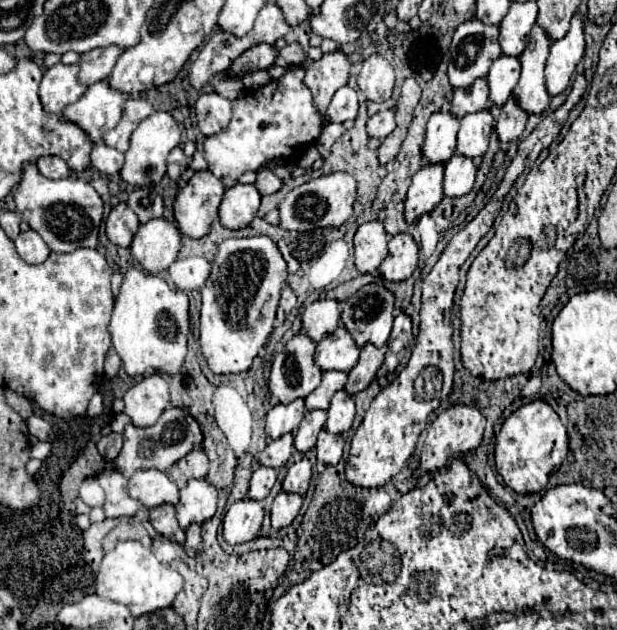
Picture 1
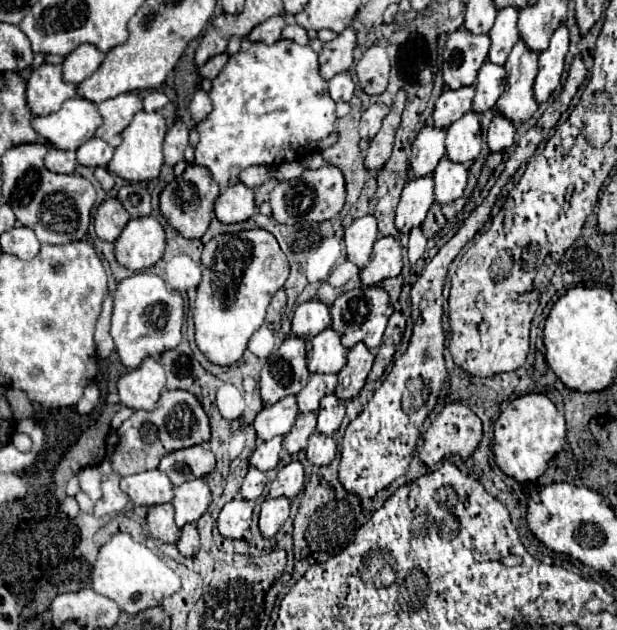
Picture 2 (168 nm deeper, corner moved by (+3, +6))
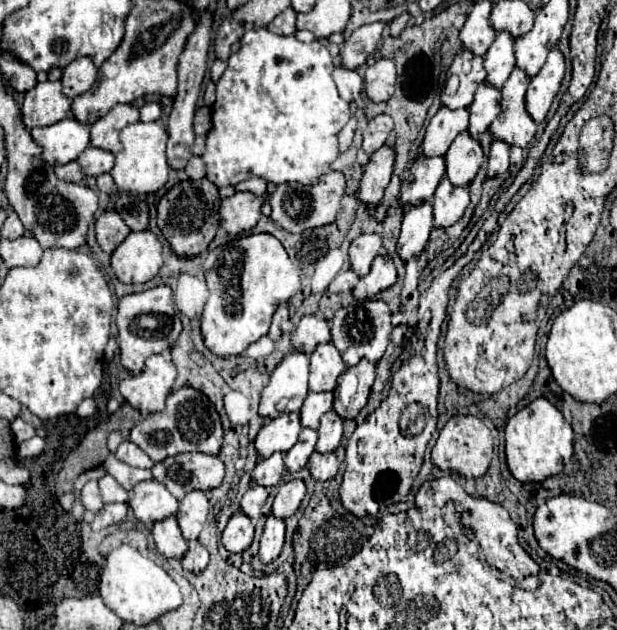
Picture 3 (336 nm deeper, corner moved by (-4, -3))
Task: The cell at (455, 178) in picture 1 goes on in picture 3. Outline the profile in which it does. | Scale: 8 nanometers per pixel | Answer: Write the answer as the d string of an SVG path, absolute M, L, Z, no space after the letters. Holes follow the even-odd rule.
M443 178L433 196L433 224L437 228L453 226L457 220L461 220L467 204L469 192L461 186L451 186L451 182Z

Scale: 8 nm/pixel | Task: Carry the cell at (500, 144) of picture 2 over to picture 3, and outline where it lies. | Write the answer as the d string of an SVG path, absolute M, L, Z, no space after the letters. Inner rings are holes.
M495 140L491 144L491 154L489 154L489 164L487 164L487 178L499 176L509 170L509 144Z

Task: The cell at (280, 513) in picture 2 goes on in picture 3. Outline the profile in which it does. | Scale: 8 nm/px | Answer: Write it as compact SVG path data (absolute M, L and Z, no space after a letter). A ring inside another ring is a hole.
M269 516L265 522L263 536L261 536L261 546L259 546L261 562L269 564L269 562L277 560L277 556L281 554L281 548L283 548L283 538L285 538L285 522L275 516Z

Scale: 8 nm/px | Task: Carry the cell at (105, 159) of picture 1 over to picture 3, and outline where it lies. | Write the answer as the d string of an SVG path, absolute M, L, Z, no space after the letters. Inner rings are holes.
M87 146L79 158L77 158L79 166L81 166L81 172L85 176L99 176L99 174L105 174L111 170L111 166L115 164L115 156L107 150L101 150L101 148L93 148L93 146Z

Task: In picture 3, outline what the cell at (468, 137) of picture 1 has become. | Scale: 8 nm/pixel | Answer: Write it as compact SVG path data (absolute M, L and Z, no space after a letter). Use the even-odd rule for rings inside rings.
M459 134L445 154L447 178L453 186L469 186L483 162L483 150L471 134Z

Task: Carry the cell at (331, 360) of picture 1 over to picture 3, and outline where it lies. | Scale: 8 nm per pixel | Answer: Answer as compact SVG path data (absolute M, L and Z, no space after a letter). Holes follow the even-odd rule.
M331 342L319 344L309 358L311 374L309 374L309 390L311 392L327 392L335 390L339 374L347 370L341 360L341 354L335 350Z

